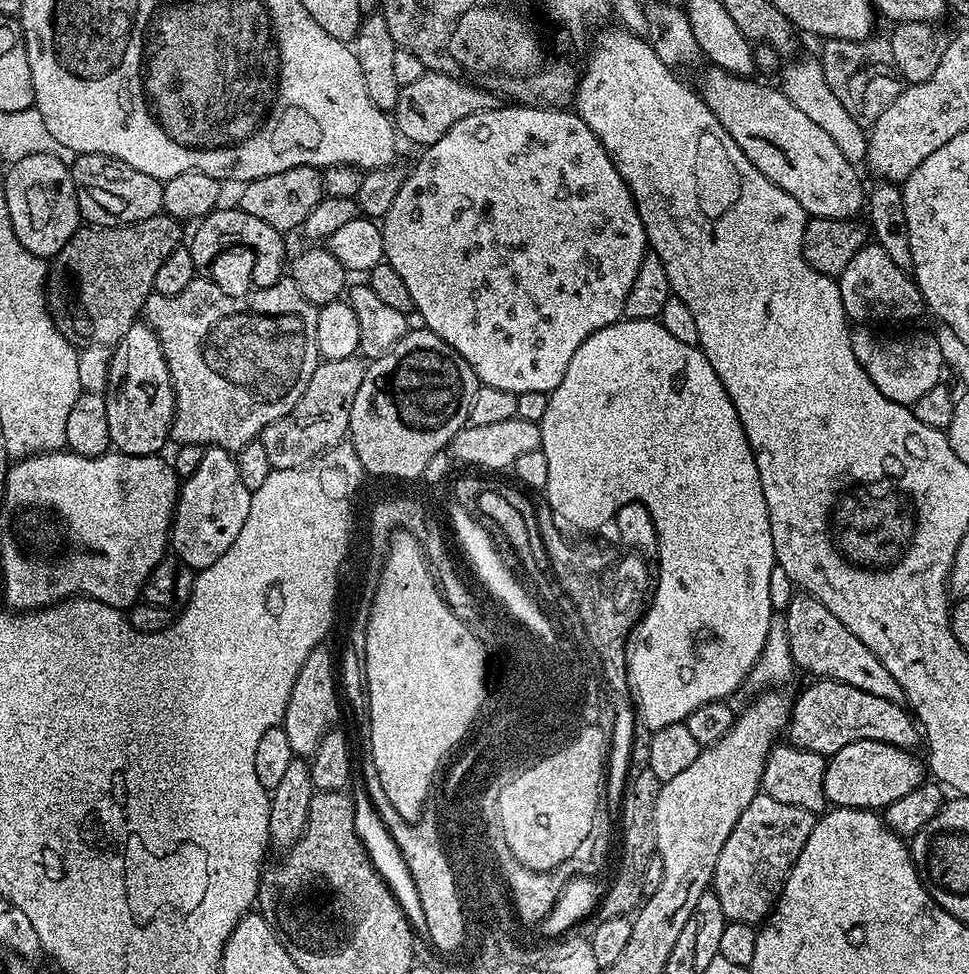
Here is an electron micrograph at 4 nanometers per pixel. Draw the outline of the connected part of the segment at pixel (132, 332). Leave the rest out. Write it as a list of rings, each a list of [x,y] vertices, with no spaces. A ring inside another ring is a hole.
[[[146,322],[132,324],[112,348],[108,385],[102,395],[115,451],[126,456],[154,456],[164,443],[169,443],[176,395],[160,340]]]

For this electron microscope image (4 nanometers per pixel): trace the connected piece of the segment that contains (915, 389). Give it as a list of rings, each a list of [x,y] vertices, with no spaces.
[[[864,326],[851,329],[854,358],[858,358],[862,370],[870,374],[870,382],[874,382],[886,398],[911,406],[926,394],[926,390],[941,383],[943,376],[940,375],[946,372],[946,365],[935,335],[892,336],[889,340],[875,340],[868,332],[871,331]]]

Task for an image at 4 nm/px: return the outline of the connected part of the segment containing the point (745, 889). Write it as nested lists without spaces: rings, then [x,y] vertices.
[[[763,794],[742,810],[742,818],[734,822],[734,830],[730,830],[730,838],[726,838],[722,854],[718,854],[718,866],[714,866],[710,885],[722,902],[725,921],[738,920],[756,926],[767,917],[817,819],[815,812]]]

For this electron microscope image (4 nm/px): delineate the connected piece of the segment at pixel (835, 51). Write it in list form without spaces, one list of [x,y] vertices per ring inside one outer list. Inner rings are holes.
[[[869,38],[866,40],[824,40],[824,53],[818,56],[826,82],[830,86],[830,90],[834,90],[838,102],[842,102],[842,106],[846,106],[850,118],[854,118],[854,122],[870,126],[882,114],[882,110],[886,110],[886,106],[890,106],[890,102],[894,102],[894,98],[898,98],[898,94],[902,94],[906,84],[901,79],[900,73],[896,71],[893,64],[889,41],[882,38]]]

